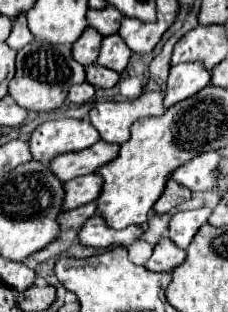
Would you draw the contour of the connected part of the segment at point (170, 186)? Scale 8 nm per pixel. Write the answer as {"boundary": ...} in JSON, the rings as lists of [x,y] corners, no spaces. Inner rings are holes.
{"boundary":[[[171,179],[165,183],[165,189],[161,193],[161,197],[157,199],[157,203],[153,205],[153,211],[155,213],[167,213],[171,211],[173,207],[177,207],[179,203],[191,199],[191,191],[187,187],[181,187],[179,183],[173,183]]]}

